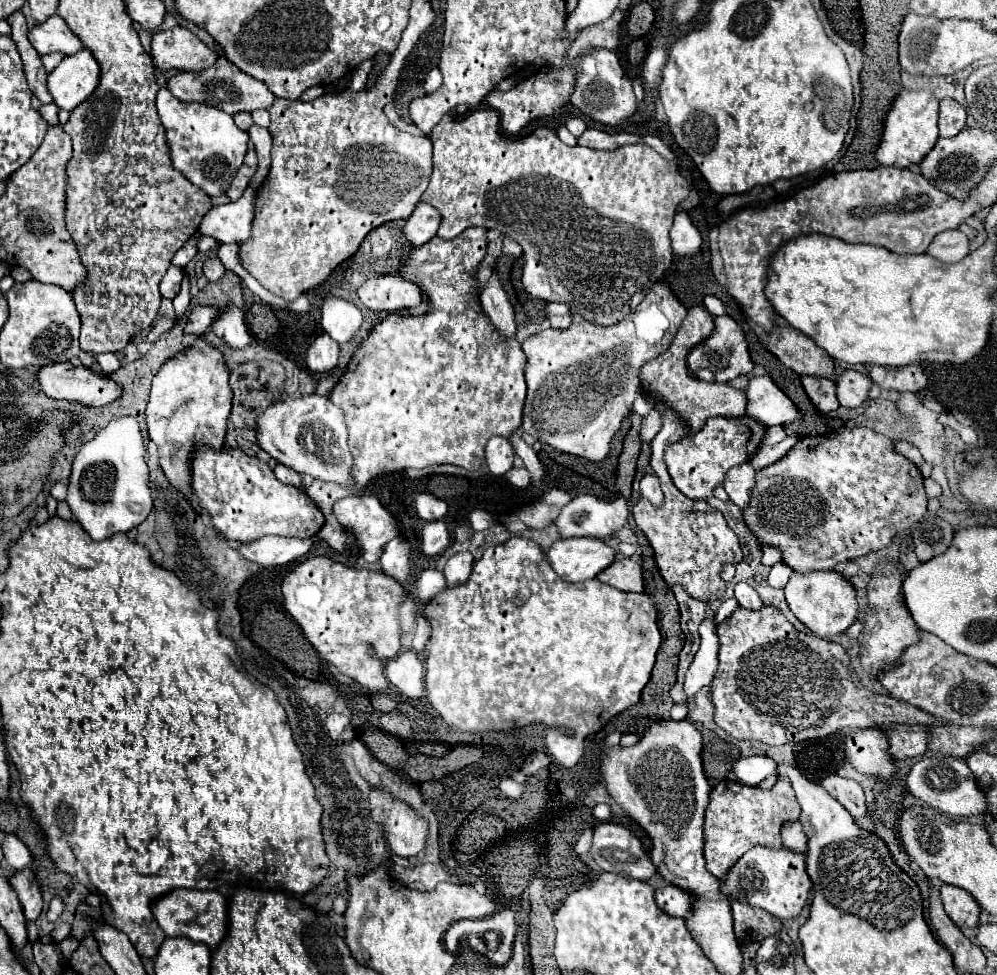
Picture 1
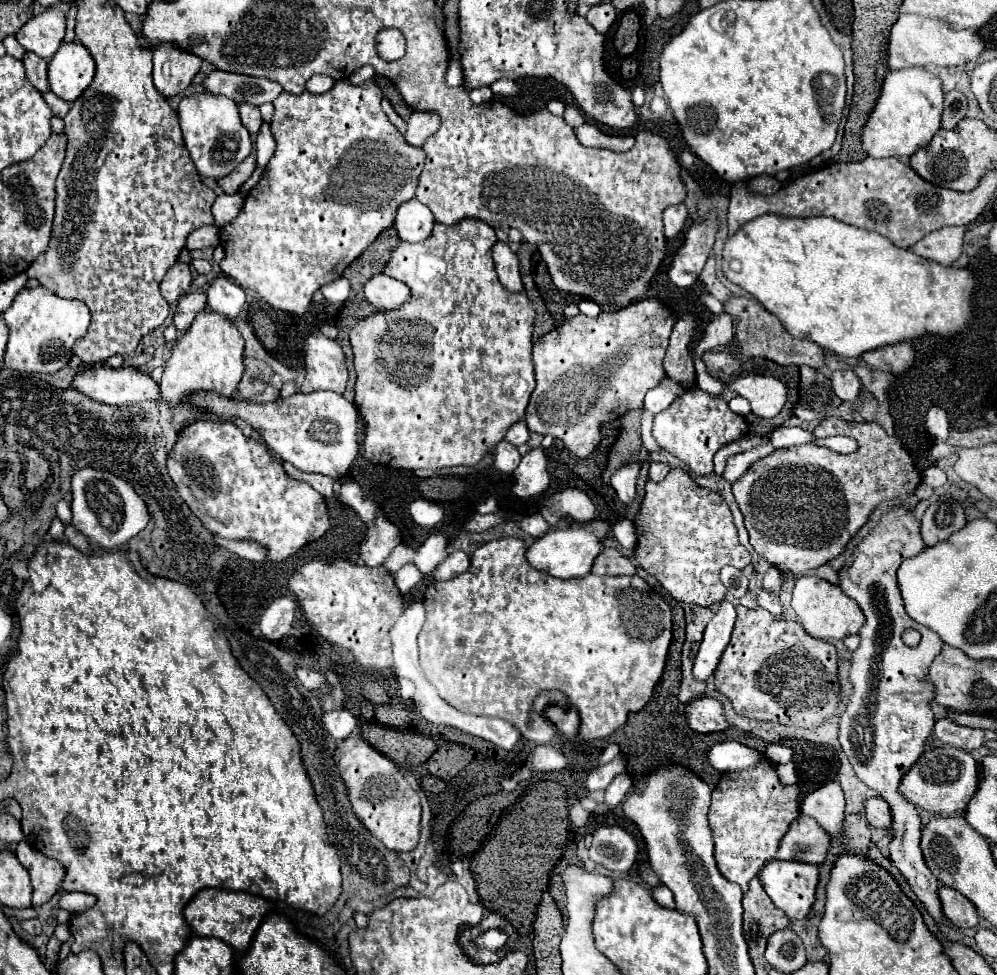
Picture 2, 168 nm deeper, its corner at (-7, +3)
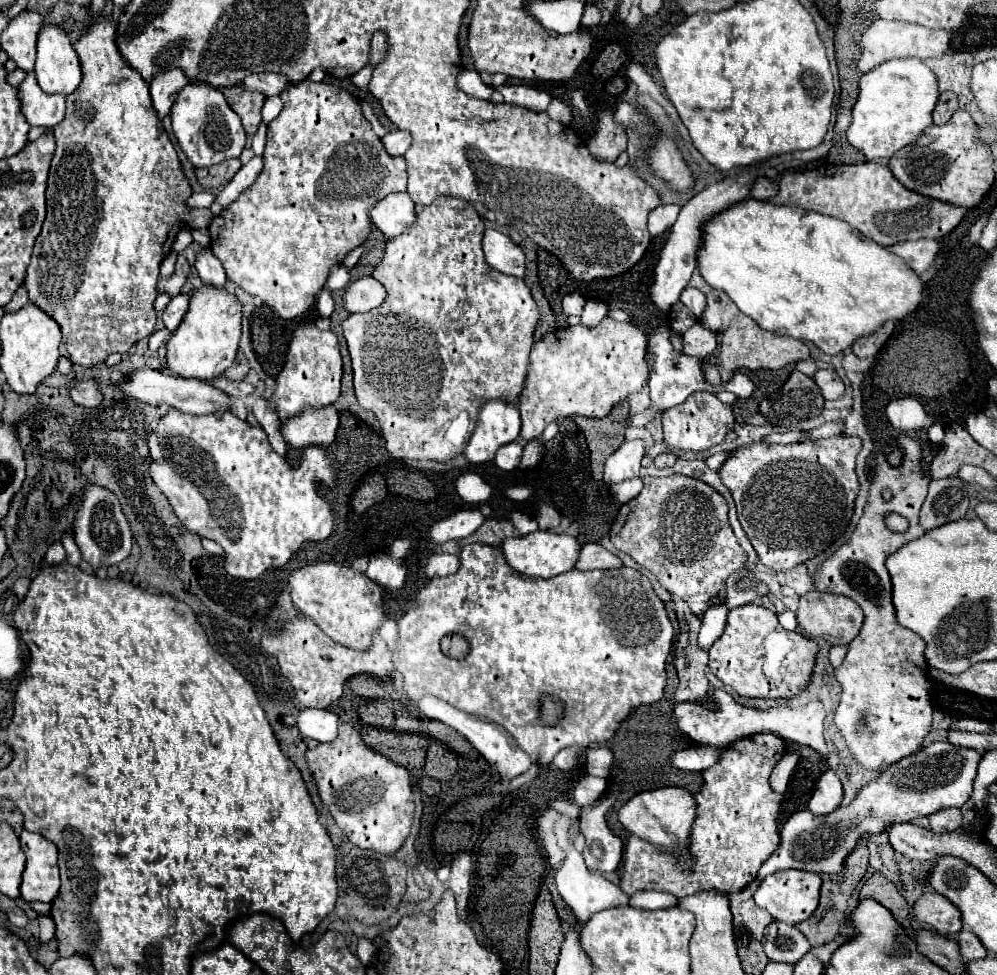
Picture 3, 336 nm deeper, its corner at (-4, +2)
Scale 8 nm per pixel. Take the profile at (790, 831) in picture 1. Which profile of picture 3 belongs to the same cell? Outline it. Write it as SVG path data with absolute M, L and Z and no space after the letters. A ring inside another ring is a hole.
M947 741L931 743L883 771L877 779L873 779L859 791L857 799L853 799L851 805L839 807L823 817L817 817L807 809L793 813L781 829L781 843L777 851L761 865L759 879L765 879L767 875L783 869L839 873L845 857L855 847L855 841L859 837L881 833L891 823L913 821L915 817L927 817L941 809L965 805L973 791L979 761L981 753L975 749L955 747Z

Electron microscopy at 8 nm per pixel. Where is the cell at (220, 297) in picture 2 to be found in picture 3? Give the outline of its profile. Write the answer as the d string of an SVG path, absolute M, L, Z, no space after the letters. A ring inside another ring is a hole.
M205 249L203 253L199 253L195 267L197 267L197 271L199 271L199 277L201 277L203 285L225 289L225 285L227 285L225 271L223 271L223 267L221 267L221 261L219 261L213 253L209 253L207 249Z

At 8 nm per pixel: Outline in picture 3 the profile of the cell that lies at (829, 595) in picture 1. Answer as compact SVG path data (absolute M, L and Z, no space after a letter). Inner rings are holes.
M811 589L799 597L799 605L797 605L795 613L797 613L797 623L803 627L803 631L809 637L825 639L831 645L851 643L863 625L863 611L855 601L851 601L849 597L843 597L843 595L821 593L817 589Z

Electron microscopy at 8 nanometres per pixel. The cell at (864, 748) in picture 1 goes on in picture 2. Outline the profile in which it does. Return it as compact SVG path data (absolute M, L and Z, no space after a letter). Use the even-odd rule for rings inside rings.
M892 506L880 518L880 522L870 530L870 534L866 538L862 538L862 542L856 546L854 556L850 558L850 562L846 562L838 570L838 574L840 574L840 584L838 584L840 590L844 594L848 594L850 598L854 598L858 602L858 606L862 608L864 616L866 616L866 626L862 626L862 630L860 630L860 646L858 646L856 652L852 652L852 658L850 658L852 664L850 664L848 678L850 678L850 684L852 684L852 694L850 694L850 702L848 702L846 710L840 716L838 740L842 744L844 754L850 760L856 776L862 782L866 782L870 788L874 788L892 808L892 814L894 814L894 824L892 824L894 838L890 842L890 860L892 860L892 864L908 880L910 888L920 898L920 902L926 906L928 914L936 922L942 922L944 916L940 912L940 900L936 896L938 880L932 876L932 872L924 864L922 850L920 850L920 816L918 816L916 808L912 808L912 804L908 804L904 800L904 796L900 796L900 792L898 792L900 776L904 776L904 772L908 772L908 768L924 752L924 744L926 744L928 736L932 734L932 728L934 728L934 722L936 722L934 714L930 710L930 702L934 700L936 686L930 684L926 680L926 676L928 676L928 668L930 668L932 660L942 650L942 640L940 640L940 636L936 636L936 632L916 624L904 612L904 600L900 600L900 588L896 584L896 570L898 570L900 562L910 558L910 556L916 556L918 552L924 550L924 546L926 544L924 544L924 540L920 536L920 522L914 516L914 512L908 506ZM906 628L914 628L914 630L918 630L922 634L922 640L920 640L920 644L916 648L908 648L902 642L902 632Z

